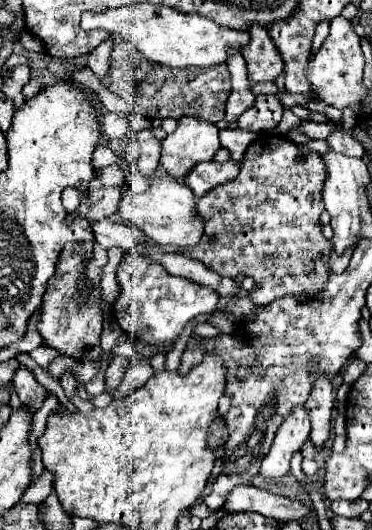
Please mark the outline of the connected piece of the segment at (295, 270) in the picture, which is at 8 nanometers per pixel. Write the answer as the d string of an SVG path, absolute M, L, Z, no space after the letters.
M262 136L248 146L238 178L210 190L198 202L198 216L204 220L204 234L200 244L184 250L170 246L160 248L182 252L184 256L194 256L210 270L216 270L220 276L232 278L232 274L244 274L254 278L254 288L248 292L248 298L254 304L272 304L284 296L292 296L298 302L316 300L326 288L332 252L332 242L324 238L320 224L320 214L324 210L324 180L326 164L318 152L310 152L304 146L290 142L286 136Z

